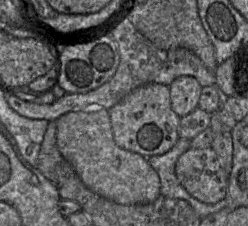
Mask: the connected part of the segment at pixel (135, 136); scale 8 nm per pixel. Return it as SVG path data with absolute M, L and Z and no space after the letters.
M158 83L142 85L131 91L108 111L114 140L125 150L144 157L162 155L179 139L181 118L171 108L169 86Z

